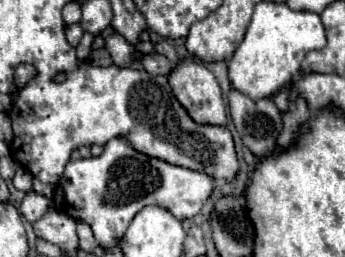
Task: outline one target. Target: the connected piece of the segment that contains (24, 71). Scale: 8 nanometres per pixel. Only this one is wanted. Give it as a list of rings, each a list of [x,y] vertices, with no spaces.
[[[20,64],[20,66],[16,68],[16,84],[18,84],[18,86],[26,84],[30,78],[34,78],[34,74],[36,74],[34,66],[30,66],[30,64]]]

